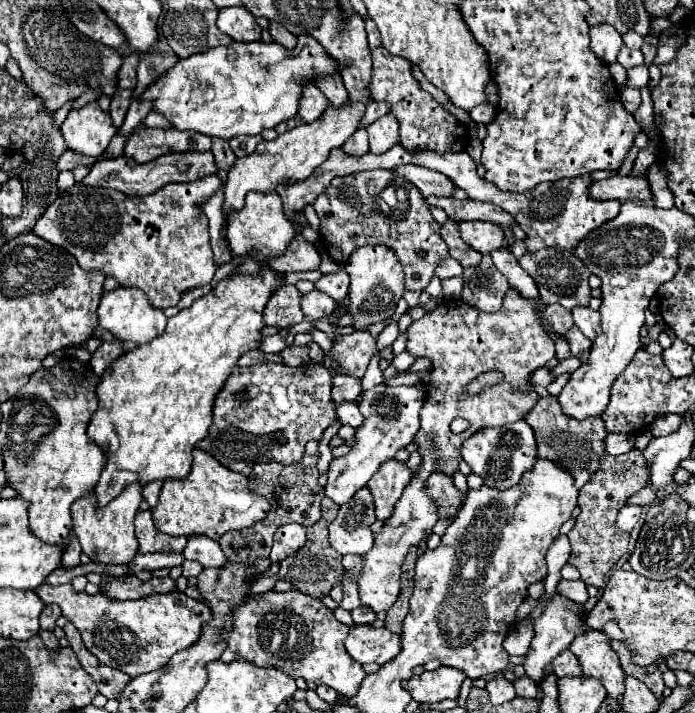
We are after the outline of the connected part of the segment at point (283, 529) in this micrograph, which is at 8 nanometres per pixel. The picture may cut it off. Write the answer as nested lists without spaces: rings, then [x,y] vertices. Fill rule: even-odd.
[[[282,524],[274,534],[274,546],[270,552],[272,562],[280,562],[290,554],[296,554],[306,544],[306,528],[302,524]]]

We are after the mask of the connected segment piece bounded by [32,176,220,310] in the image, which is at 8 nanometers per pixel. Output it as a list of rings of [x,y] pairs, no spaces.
[[[210,176],[202,182],[186,182],[186,186],[164,186],[158,194],[146,198],[126,196],[116,190],[98,190],[92,186],[74,184],[70,190],[58,196],[58,202],[50,206],[34,226],[34,234],[68,250],[84,270],[102,270],[106,276],[114,276],[120,286],[132,286],[148,294],[152,306],[166,310],[176,306],[180,296],[192,288],[210,284],[216,266],[208,236],[208,218],[202,212],[202,202],[218,190],[220,178]]]

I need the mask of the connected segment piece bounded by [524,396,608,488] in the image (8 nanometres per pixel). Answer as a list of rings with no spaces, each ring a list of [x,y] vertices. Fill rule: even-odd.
[[[554,396],[548,398],[538,398],[538,402],[534,404],[534,408],[526,414],[524,418],[536,436],[536,444],[538,444],[538,458],[548,458],[558,462],[562,468],[566,468],[574,480],[576,486],[582,488],[590,474],[598,468],[598,456],[606,452],[604,448],[604,438],[608,436],[604,426],[602,426],[602,418],[586,418],[582,422],[574,420],[574,418],[566,418],[560,410],[560,404]]]

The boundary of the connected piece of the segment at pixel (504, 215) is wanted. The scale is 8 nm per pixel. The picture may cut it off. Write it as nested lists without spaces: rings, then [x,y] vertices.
[[[426,198],[432,206],[440,206],[444,208],[444,212],[448,214],[448,218],[456,220],[456,222],[464,222],[464,220],[484,220],[484,222],[492,222],[498,226],[516,226],[514,216],[510,216],[508,212],[504,212],[502,208],[494,206],[494,204],[486,204],[486,202],[476,202],[476,200],[456,200],[456,198]]]

